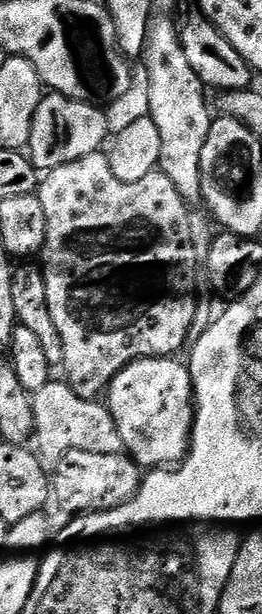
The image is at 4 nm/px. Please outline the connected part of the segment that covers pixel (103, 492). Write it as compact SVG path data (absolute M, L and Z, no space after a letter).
M73 451L64 453L64 457L60 457L53 468L52 495L55 500L62 502L63 509L70 511L69 513L110 511L132 498L138 492L143 478L143 468L139 467L129 454Z

